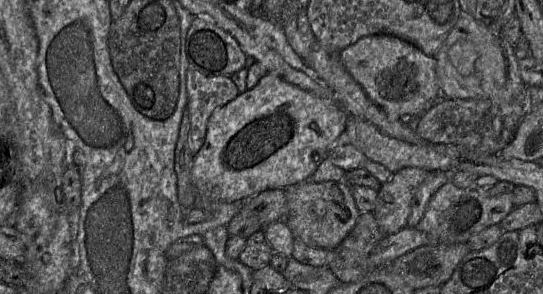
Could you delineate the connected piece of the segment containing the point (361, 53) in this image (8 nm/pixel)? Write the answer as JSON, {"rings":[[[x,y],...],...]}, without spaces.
{"rings":[[[385,34],[362,37],[340,52],[340,60],[390,120],[407,119],[415,124],[415,118],[421,117],[439,101],[435,58],[401,38]]]}

